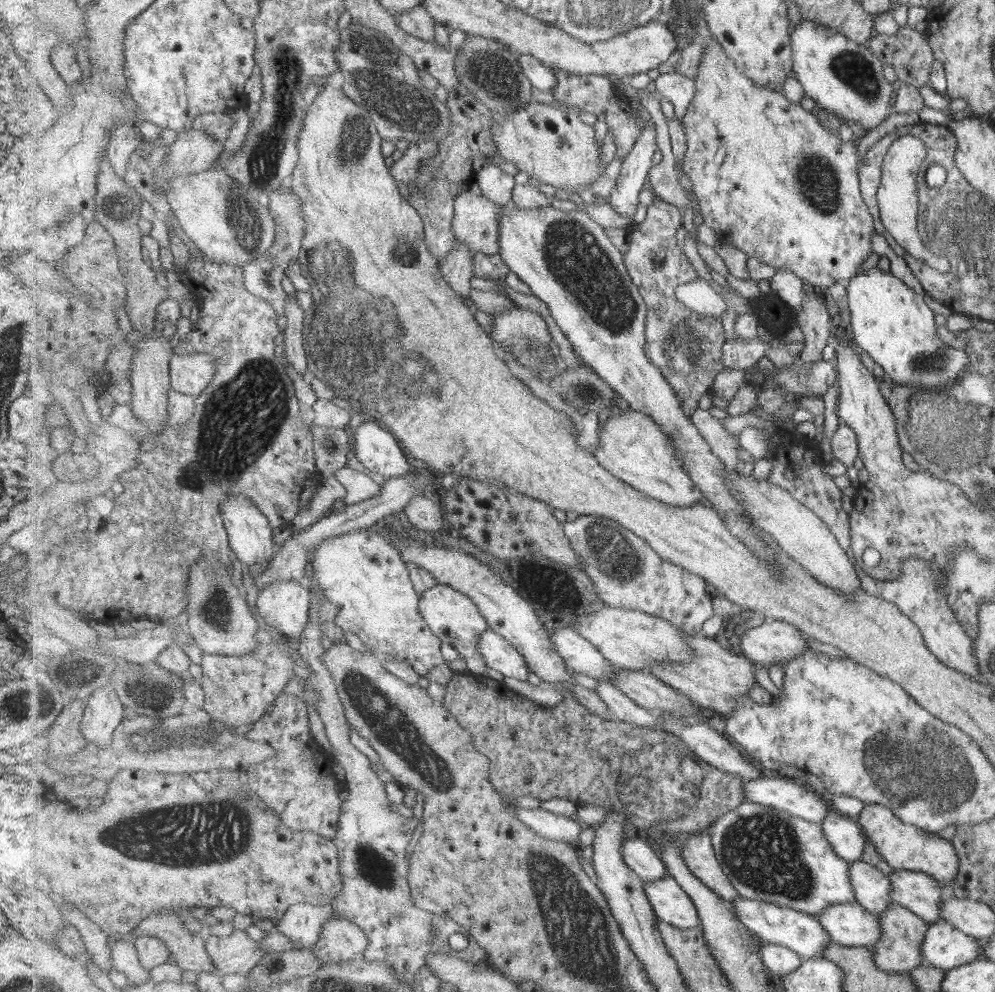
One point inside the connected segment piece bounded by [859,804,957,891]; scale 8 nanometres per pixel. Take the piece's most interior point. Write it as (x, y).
(904, 847)

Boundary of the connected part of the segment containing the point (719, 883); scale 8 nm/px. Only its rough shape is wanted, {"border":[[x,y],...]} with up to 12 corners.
{"border":[[709,834],[681,849],[689,870],[719,896],[741,895],[717,858]]}

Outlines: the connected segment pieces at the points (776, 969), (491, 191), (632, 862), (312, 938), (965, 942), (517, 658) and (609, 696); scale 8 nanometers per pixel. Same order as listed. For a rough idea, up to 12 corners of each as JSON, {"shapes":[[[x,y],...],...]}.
{"shapes":[[[758,941],[761,960],[776,976],[795,972],[804,958]],[[498,165],[483,166],[483,197],[502,208],[514,201],[515,178]],[[627,837],[625,862],[646,882],[669,876],[645,838]],[[297,904],[274,929],[301,947],[319,942],[332,906]],[[941,919],[928,924],[924,965],[973,962],[975,938]],[[489,628],[478,648],[486,666],[527,681],[528,662]],[[610,682],[594,692],[619,721],[664,730],[659,714],[639,707]]]}

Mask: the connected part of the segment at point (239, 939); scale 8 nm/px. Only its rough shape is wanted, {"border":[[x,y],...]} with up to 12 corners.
{"border":[[244,930],[205,935],[222,975],[253,970],[265,956]]}

